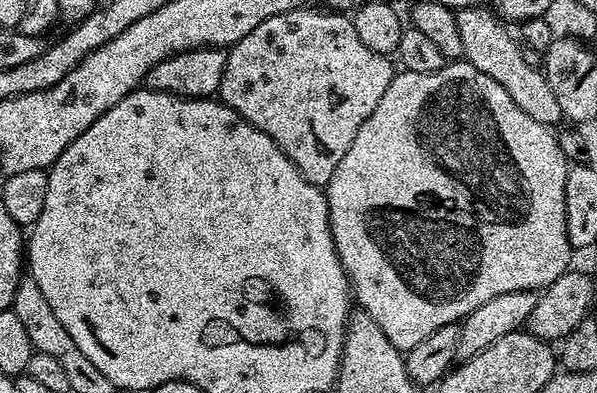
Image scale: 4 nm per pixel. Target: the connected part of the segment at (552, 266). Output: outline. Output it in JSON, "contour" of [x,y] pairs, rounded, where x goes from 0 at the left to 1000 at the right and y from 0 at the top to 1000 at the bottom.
{"contour":[[[781,153],[750,155],[732,183],[675,178],[663,186],[652,224],[645,224],[645,244],[638,244],[631,275],[625,275],[618,305],[598,326],[598,346],[591,346],[585,387],[571,397],[571,417],[564,417],[544,476],[558,621],[575,690],[581,695],[581,715],[588,720],[600,786],[631,814],[638,845],[652,855],[652,875],[680,896],[698,885],[712,855],[725,855],[732,835],[774,822],[792,784],[806,784],[806,774],[826,763],[826,753],[839,753],[844,743],[915,738],[958,674],[960,639],[946,585],[946,448],[951,430],[953,405],[940,387],[925,323],[899,316],[899,305],[879,295],[879,285],[859,265],[853,234],[846,234],[826,193],[799,183],[799,173]]]}

